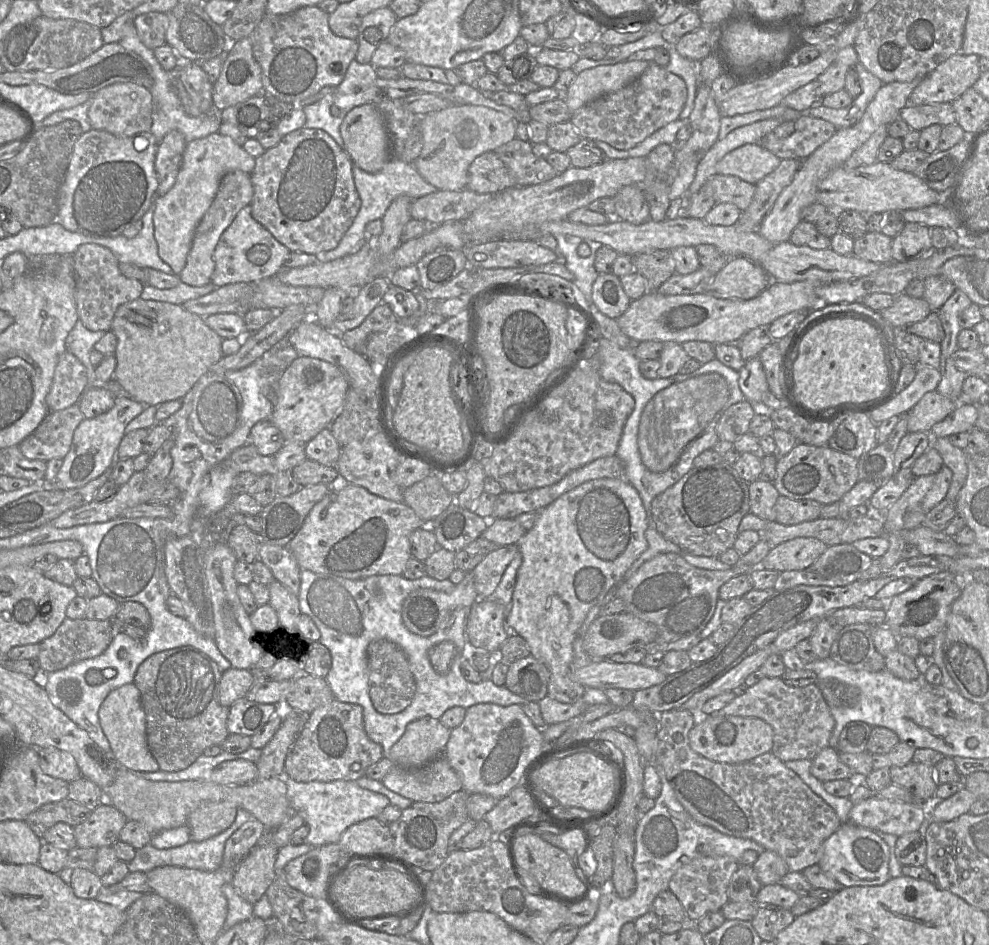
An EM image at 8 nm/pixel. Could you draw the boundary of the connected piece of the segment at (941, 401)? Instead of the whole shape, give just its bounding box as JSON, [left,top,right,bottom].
[907,390,956,432]

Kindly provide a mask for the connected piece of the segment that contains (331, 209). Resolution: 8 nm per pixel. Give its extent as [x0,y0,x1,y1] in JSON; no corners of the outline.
[252,128,361,255]

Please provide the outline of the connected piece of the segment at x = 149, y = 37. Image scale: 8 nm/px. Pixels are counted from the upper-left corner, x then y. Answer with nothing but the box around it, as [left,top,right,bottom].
[133,12,168,49]

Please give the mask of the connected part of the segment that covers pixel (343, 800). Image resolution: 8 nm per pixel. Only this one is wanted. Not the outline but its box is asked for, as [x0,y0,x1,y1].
[284,773,391,847]

